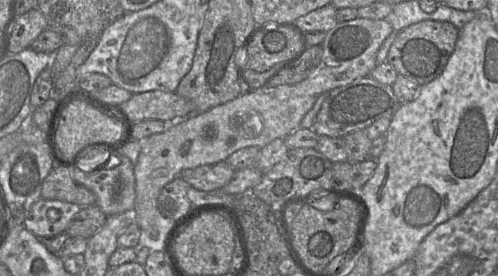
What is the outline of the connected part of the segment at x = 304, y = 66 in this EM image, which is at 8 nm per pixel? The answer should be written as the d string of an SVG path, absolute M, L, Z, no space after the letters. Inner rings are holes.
M321 45L307 47L302 54L286 63L266 84L266 88L298 83L319 65L323 55Z

